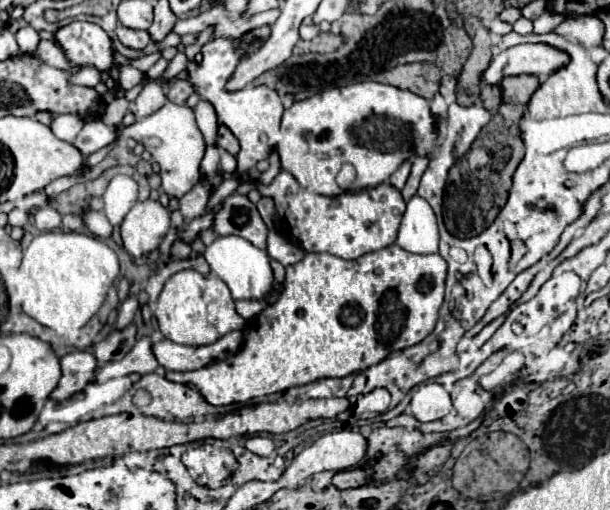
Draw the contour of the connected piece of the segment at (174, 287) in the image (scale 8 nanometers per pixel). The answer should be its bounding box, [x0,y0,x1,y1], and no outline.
[154,270,246,346]

